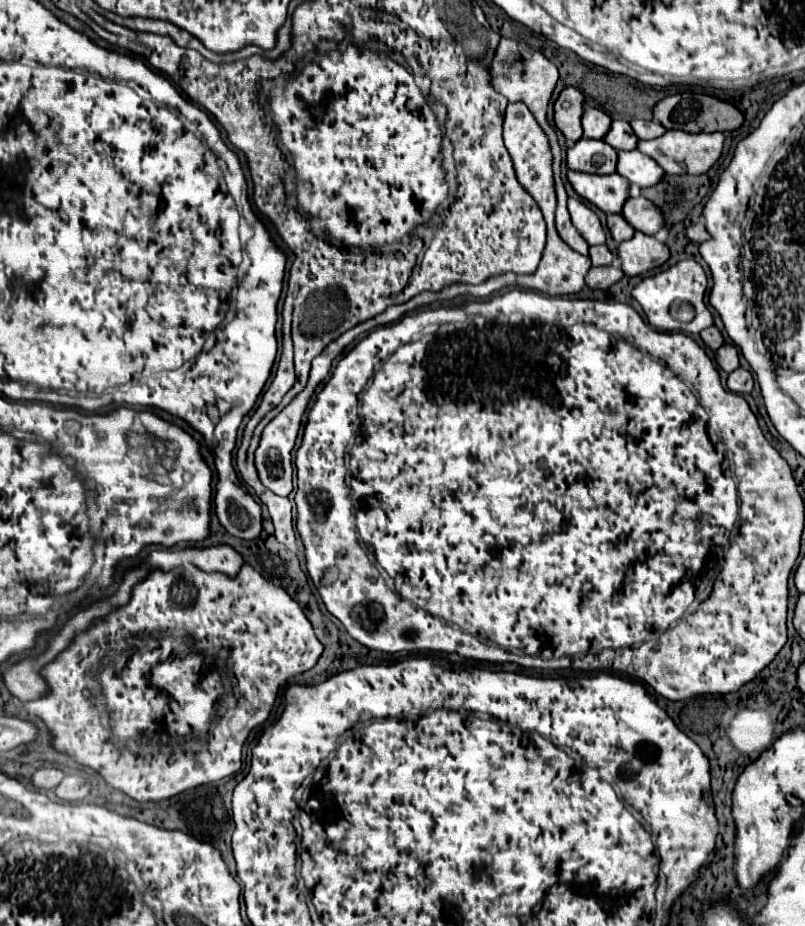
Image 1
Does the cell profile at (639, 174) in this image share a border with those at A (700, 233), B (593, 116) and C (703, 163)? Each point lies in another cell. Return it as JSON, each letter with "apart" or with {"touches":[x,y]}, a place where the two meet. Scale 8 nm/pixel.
{"A":"apart","B":"apart","C":{"touches":[653,160]}}

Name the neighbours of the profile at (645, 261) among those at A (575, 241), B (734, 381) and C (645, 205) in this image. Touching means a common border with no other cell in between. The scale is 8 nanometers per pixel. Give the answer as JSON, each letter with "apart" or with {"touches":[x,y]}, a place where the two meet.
{"A":"apart","B":"apart","C":{"touches":[646,233]}}

